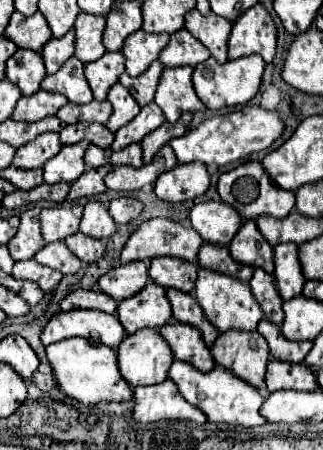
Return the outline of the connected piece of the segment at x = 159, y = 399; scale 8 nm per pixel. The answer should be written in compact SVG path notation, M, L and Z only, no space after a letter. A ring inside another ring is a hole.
M171 380L153 386L137 386L133 402L133 418L141 424L157 420L193 420L197 424L207 422L207 416L199 408L191 406Z

